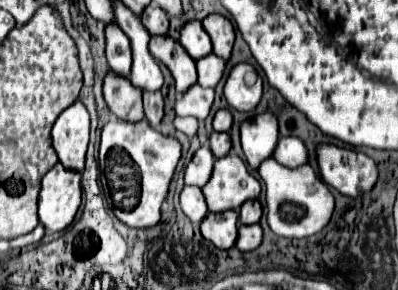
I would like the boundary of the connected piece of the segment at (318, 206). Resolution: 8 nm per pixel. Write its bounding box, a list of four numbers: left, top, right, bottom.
[258,158,334,238]

